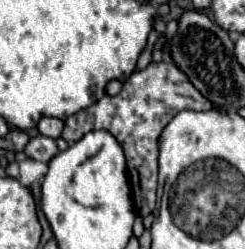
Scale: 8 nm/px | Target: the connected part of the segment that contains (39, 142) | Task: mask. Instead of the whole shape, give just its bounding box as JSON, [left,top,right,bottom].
[24,134,58,162]

